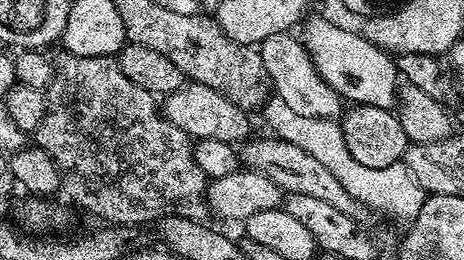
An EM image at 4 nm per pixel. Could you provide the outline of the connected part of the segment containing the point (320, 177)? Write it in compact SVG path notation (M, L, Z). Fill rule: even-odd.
M252 136L239 147L238 158L247 169L256 170L262 176L274 180L281 191L288 194L301 194L302 196L315 196L326 204L331 204L338 208L338 212L346 212L346 216L360 220L366 214L366 208L342 184L338 184L338 176L330 172L330 168L323 166L315 156L310 156L303 148L298 148L298 144L290 144L286 140L275 136L268 138L256 138Z

